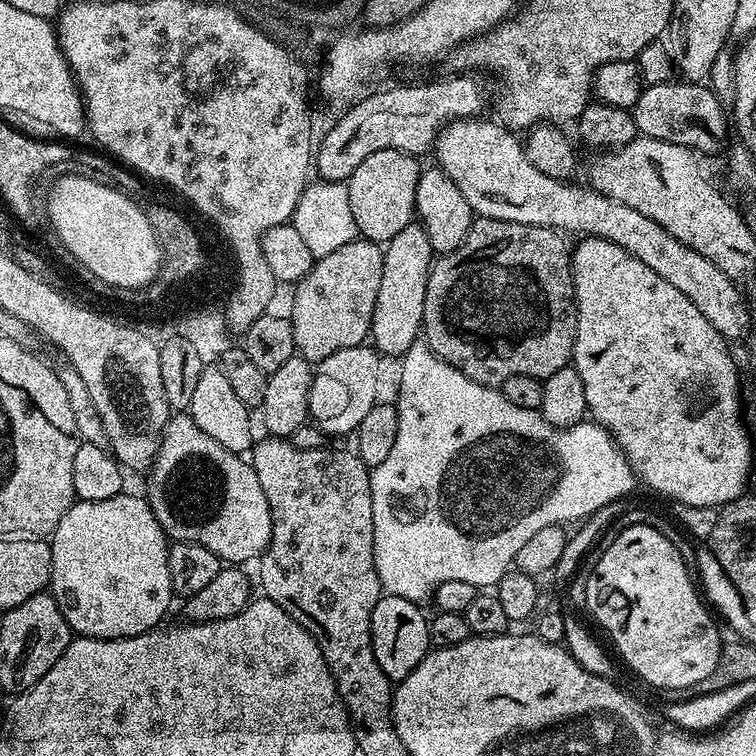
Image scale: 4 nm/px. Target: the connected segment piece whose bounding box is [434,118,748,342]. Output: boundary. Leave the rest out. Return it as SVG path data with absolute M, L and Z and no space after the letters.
M473 118L471 120L454 120L447 124L440 135L436 137L434 145L435 163L443 168L445 174L462 190L462 198L470 202L473 213L477 217L486 220L505 220L506 222L518 222L519 224L529 224L530 226L542 226L543 228L555 228L568 232L584 232L585 237L599 238L614 242L614 246L622 246L638 262L646 262L654 274L662 274L670 286L682 290L698 310L706 317L706 322L714 326L724 335L725 340L735 342L740 335L748 328L748 308L744 305L744 296L739 292L737 281L732 280L710 258L702 258L702 254L694 251L689 244L678 242L665 228L658 226L646 214L638 214L634 206L626 206L626 202L618 202L609 196L603 196L591 186L579 188L575 182L568 183L563 180L556 180L548 177L530 162L525 152L525 145L520 140L516 141L517 133L504 127L495 119L484 120L485 118Z

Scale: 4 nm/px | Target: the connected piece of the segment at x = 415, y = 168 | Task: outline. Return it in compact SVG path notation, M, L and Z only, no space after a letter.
M378 150L378 154L370 154L358 170L346 181L349 190L351 213L356 223L356 231L365 240L387 242L408 224L413 223L416 216L416 191L418 178L422 171L421 161L417 157L406 154L402 150Z

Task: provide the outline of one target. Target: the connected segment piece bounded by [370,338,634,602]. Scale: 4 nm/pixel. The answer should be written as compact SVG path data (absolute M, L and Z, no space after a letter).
M420 338L404 352L399 364L400 393L394 397L398 414L398 438L394 438L390 454L386 454L383 462L370 472L370 498L374 506L374 566L378 570L381 589L387 595L424 602L442 582L470 582L477 590L487 589L484 588L487 584L495 586L513 567L518 550L522 550L524 543L532 535L538 534L538 530L555 524L569 526L568 524L583 516L592 518L600 508L612 506L612 496L620 495L624 498L624 488L634 484L634 473L628 465L628 459L620 451L608 429L601 424L581 422L569 428L555 428L539 412L522 410L522 406L506 402L504 395L495 387L466 378L464 372L459 372L454 366L435 356Z

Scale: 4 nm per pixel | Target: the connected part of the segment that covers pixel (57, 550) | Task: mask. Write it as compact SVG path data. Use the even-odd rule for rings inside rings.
M121 494L106 498L106 502L73 503L51 533L52 578L50 591L58 602L66 622L73 633L93 636L99 640L117 640L123 636L137 636L151 632L168 612L168 603L174 600L170 586L168 549L170 541L165 536L158 518L143 495Z

